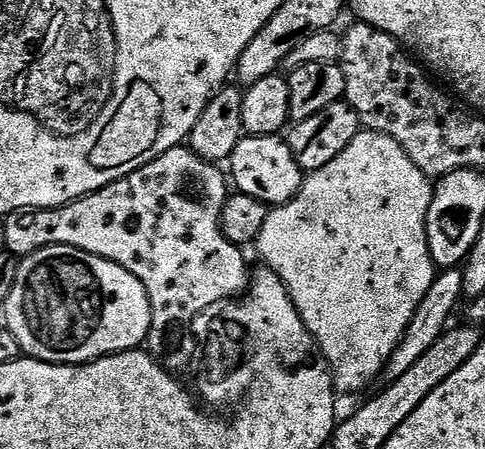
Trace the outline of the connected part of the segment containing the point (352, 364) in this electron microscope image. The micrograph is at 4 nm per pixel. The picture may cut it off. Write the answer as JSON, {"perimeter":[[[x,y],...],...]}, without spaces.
{"perimeter":[[[362,129],[354,137],[354,141],[350,141],[350,145],[346,145],[346,149],[342,149],[342,153],[334,157],[334,161],[330,161],[330,165],[322,165],[322,169],[311,172],[305,178],[300,191],[289,203],[273,206],[266,217],[266,225],[262,225],[262,233],[258,233],[254,247],[255,250],[260,250],[260,255],[264,258],[261,259],[263,266],[278,273],[282,285],[286,285],[306,329],[316,343],[319,354],[328,364],[328,370],[332,373],[332,386],[341,396],[364,391],[375,379],[379,380],[383,376],[384,367],[390,361],[390,353],[394,353],[402,333],[406,333],[406,325],[410,325],[418,305],[422,305],[422,297],[426,297],[426,292],[430,290],[430,285],[437,277],[438,268],[430,257],[428,248],[428,214],[433,190],[433,180],[424,175],[422,169],[418,169],[418,165],[410,161],[410,157],[406,157],[406,149],[402,149],[402,145],[394,141],[394,137]]]}

